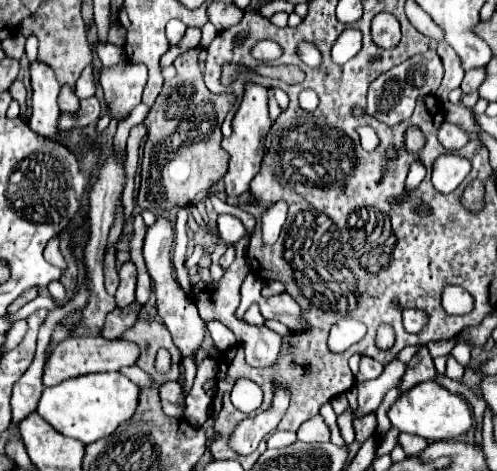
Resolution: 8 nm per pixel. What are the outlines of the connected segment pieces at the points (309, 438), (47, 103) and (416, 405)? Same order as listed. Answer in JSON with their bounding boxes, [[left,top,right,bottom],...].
[[298,414,330,442],[30,60,60,138],[388,382,472,442]]

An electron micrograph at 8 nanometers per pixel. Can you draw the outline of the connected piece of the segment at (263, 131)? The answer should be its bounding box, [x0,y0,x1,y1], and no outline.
[222,82,270,196]

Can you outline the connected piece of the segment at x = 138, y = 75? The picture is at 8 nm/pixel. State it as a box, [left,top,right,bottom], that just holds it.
[100,62,148,122]

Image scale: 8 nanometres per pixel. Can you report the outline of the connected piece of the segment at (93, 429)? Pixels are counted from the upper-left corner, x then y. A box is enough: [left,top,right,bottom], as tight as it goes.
[36,372,138,444]

